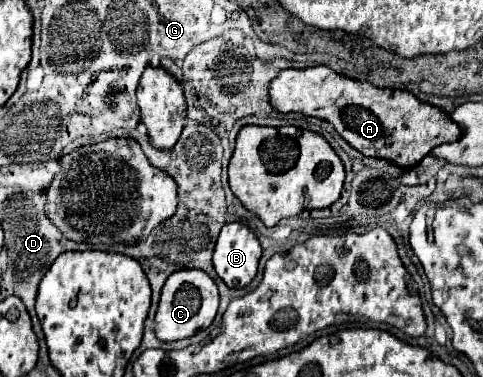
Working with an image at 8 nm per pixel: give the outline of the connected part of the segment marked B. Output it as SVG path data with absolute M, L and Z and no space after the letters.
M226 223L214 249L214 269L228 287L246 287L258 269L262 247L244 223Z

